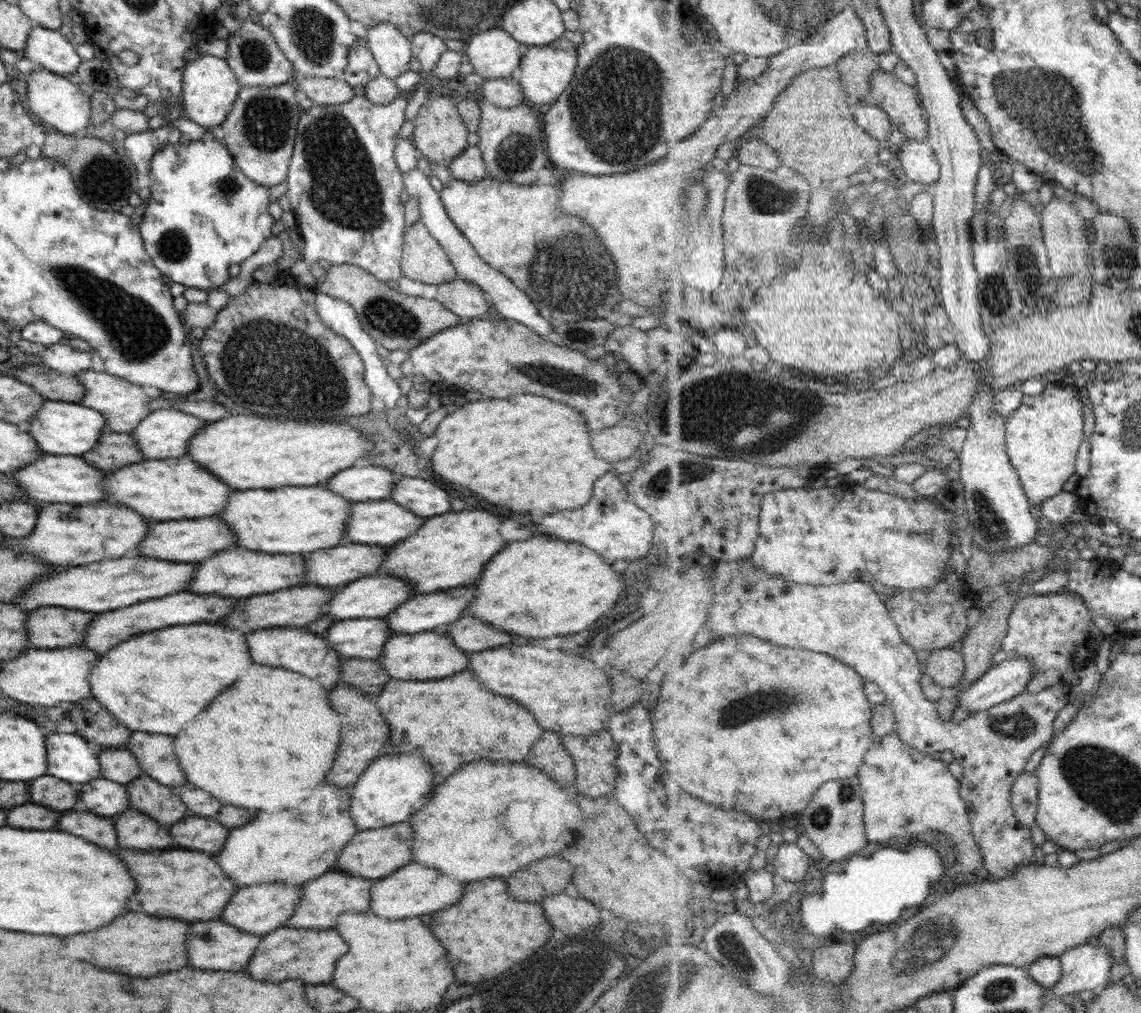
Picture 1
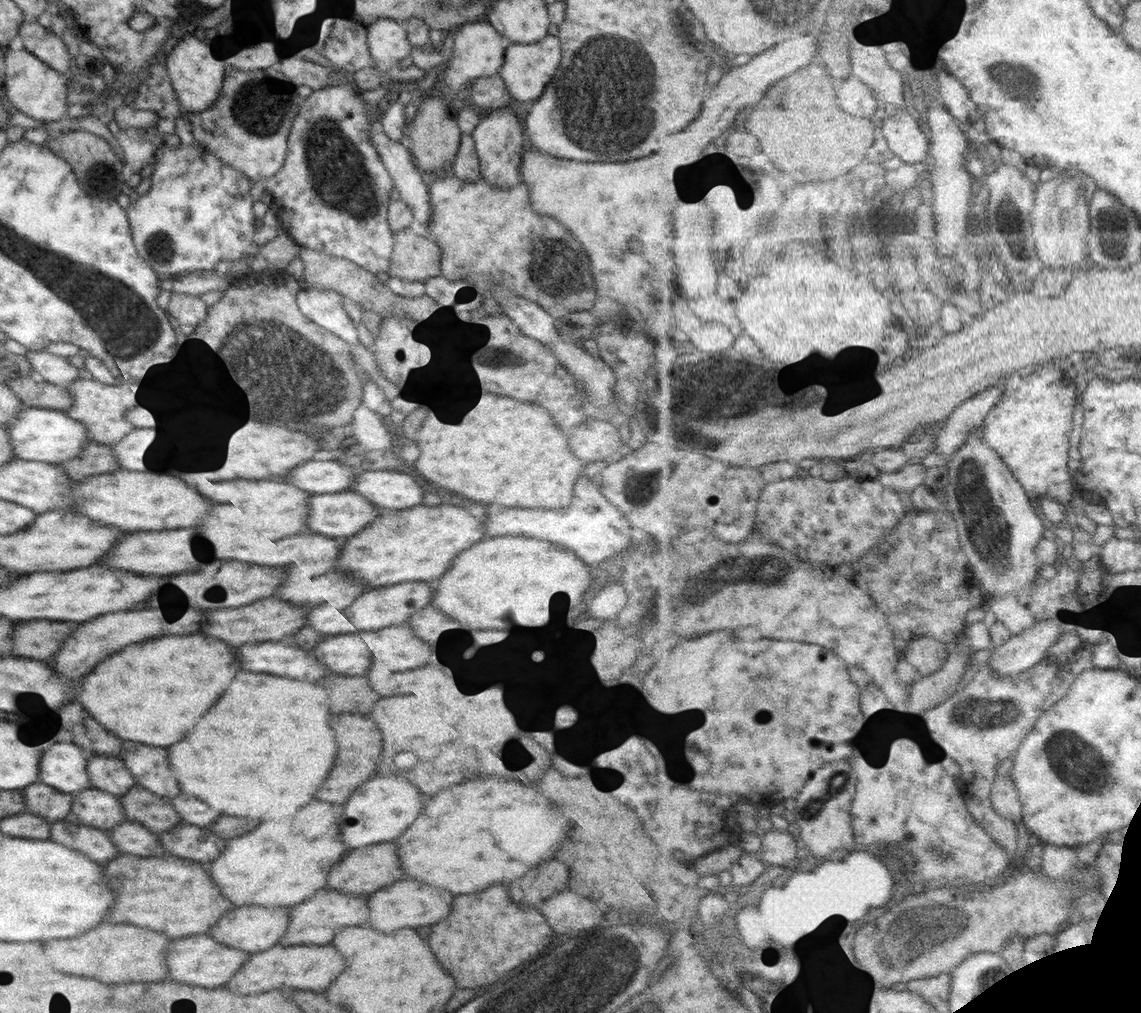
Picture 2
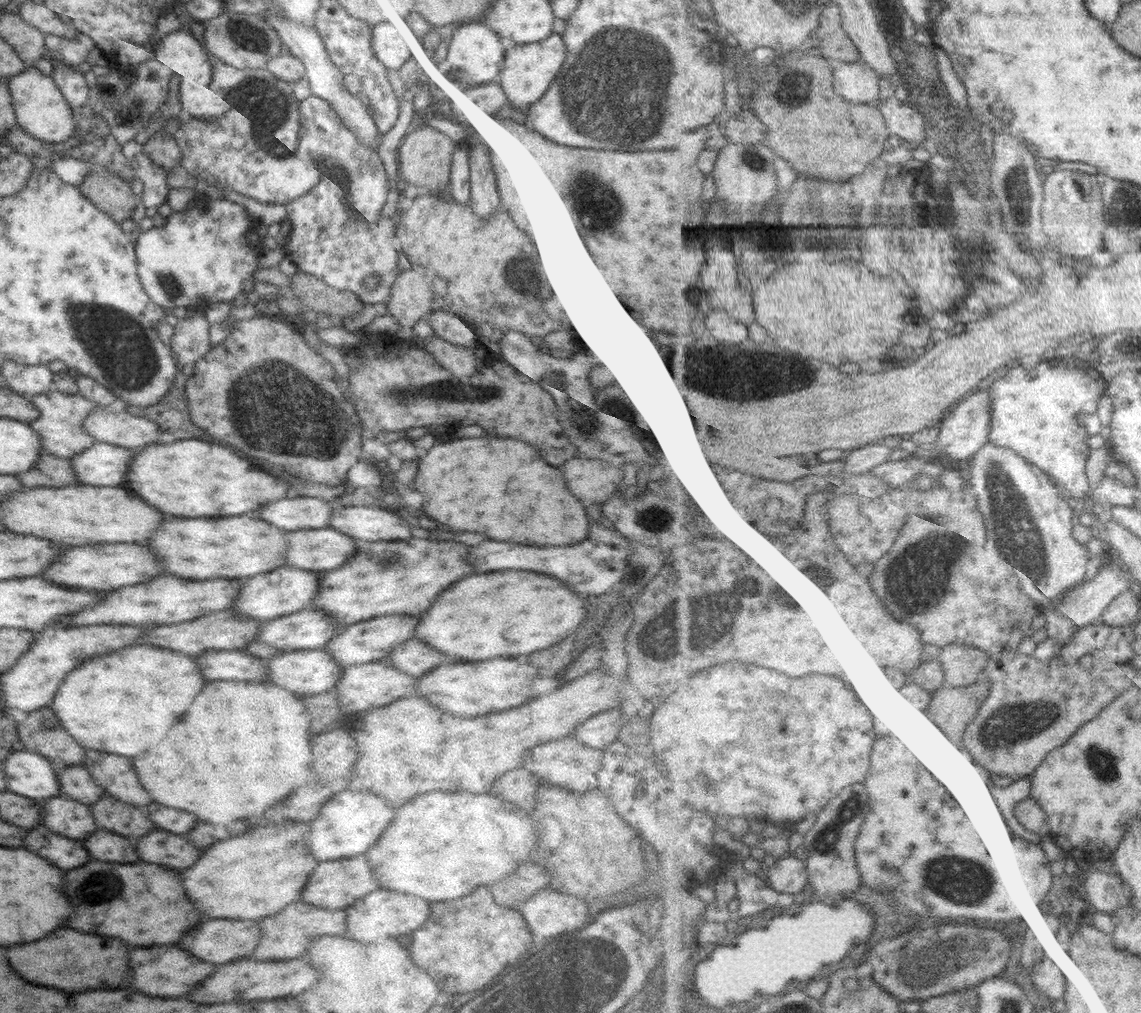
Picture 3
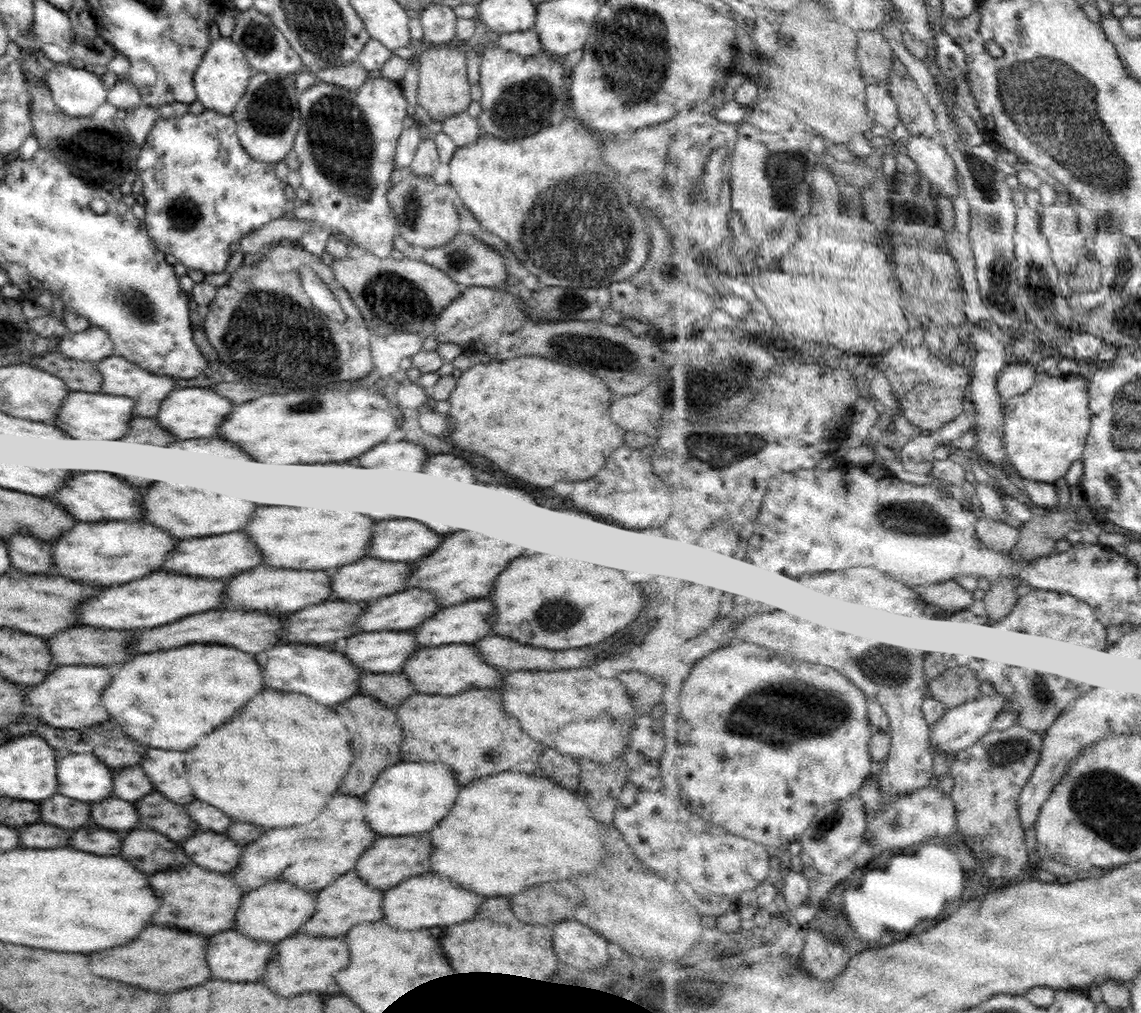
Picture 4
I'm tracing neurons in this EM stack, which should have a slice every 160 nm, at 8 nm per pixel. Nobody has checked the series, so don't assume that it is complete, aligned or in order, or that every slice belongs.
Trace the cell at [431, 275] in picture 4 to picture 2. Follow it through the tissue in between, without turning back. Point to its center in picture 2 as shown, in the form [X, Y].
[321, 273]

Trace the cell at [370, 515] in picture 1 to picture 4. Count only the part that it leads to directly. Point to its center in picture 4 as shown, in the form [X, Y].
[400, 540]

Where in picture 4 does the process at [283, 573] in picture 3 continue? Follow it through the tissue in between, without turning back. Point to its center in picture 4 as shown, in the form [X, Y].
[366, 580]

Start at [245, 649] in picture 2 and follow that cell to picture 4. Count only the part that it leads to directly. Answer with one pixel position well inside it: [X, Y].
[325, 676]

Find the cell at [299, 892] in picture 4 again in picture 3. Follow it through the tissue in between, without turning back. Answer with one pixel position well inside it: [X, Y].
[220, 941]

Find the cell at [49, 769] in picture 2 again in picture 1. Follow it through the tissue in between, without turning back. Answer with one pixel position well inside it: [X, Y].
[71, 758]

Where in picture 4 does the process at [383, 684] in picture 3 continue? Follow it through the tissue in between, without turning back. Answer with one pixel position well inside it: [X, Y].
[447, 670]

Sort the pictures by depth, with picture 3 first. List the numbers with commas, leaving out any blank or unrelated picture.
3, 2, 1, 4

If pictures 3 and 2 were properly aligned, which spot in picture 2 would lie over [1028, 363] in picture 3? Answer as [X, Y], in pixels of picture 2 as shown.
[1010, 378]

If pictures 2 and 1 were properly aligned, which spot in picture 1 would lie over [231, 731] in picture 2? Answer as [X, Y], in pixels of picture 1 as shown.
[221, 721]

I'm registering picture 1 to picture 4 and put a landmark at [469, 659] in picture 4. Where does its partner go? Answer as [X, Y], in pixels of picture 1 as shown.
[472, 642]

